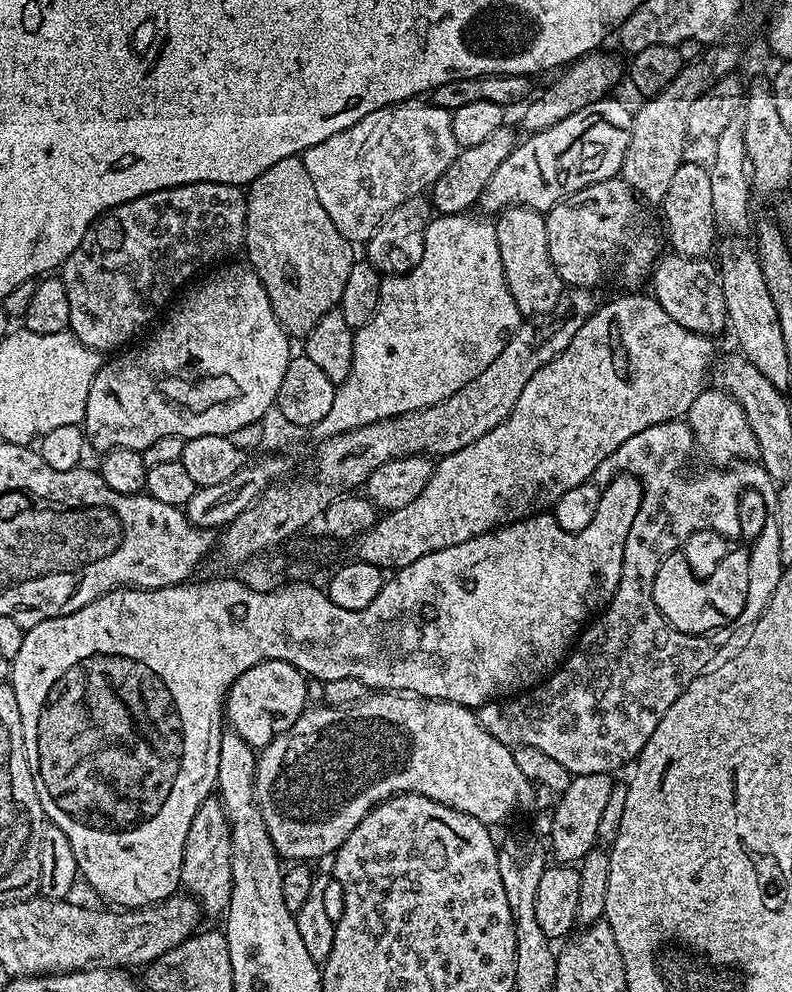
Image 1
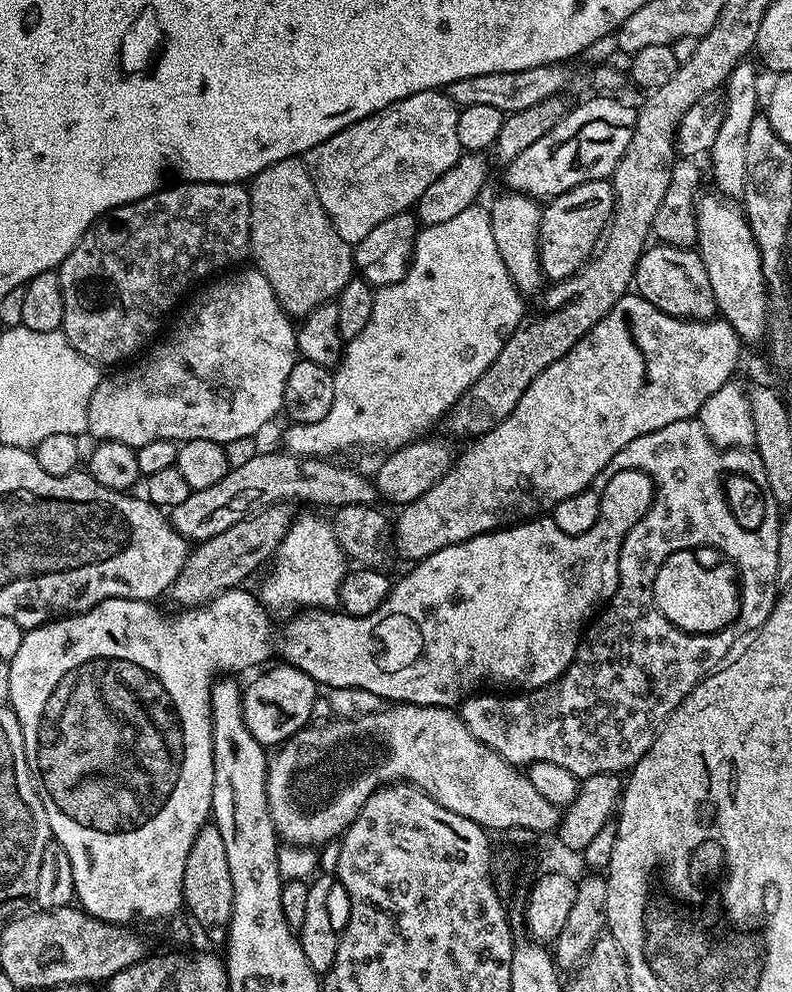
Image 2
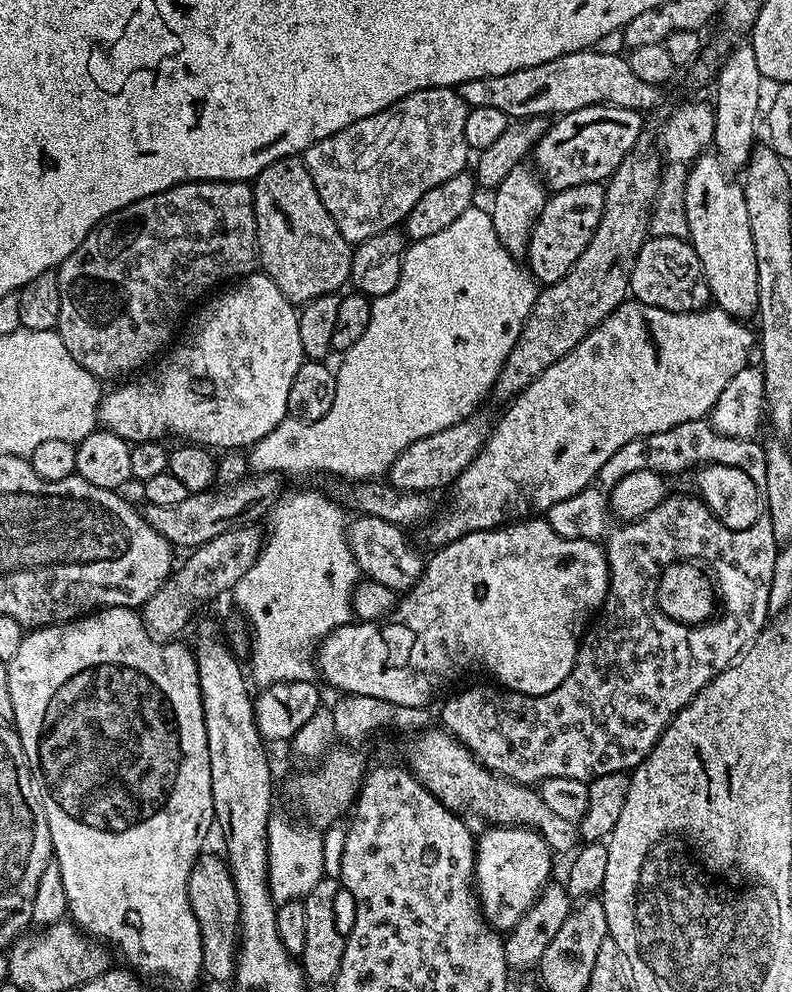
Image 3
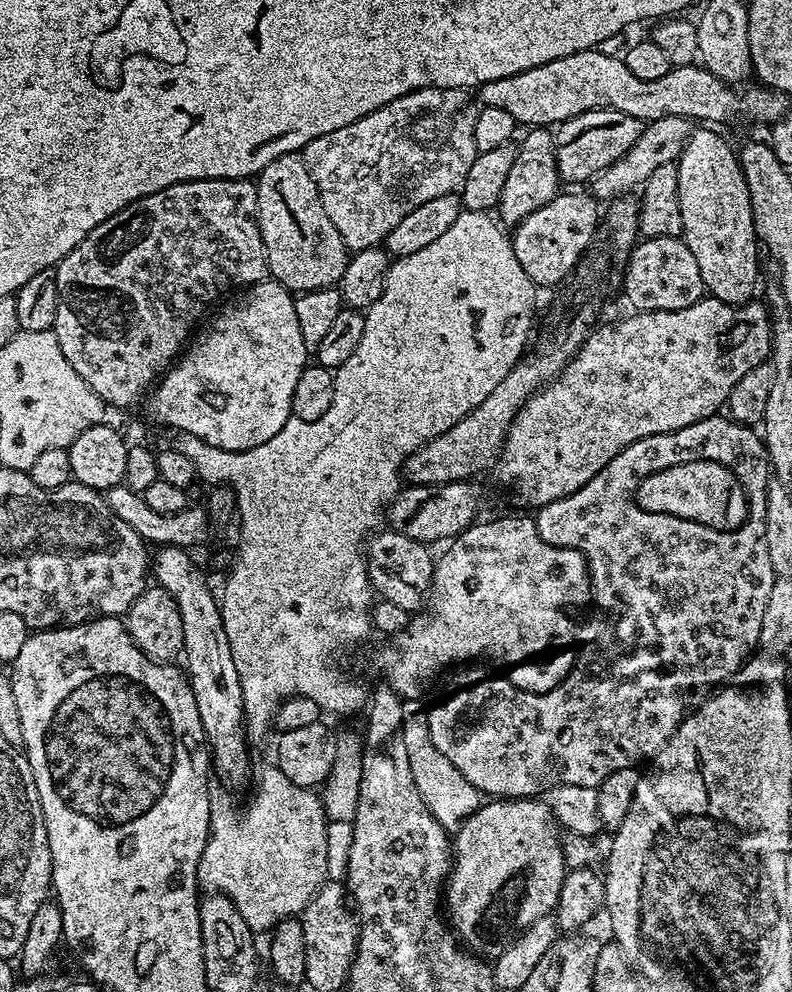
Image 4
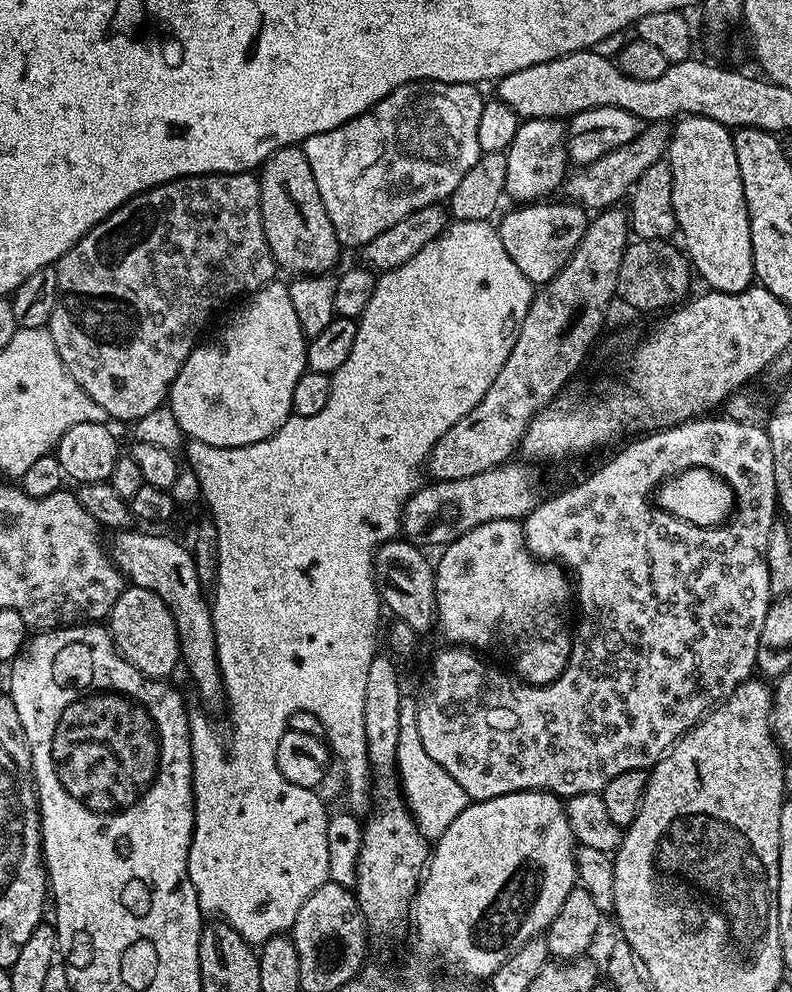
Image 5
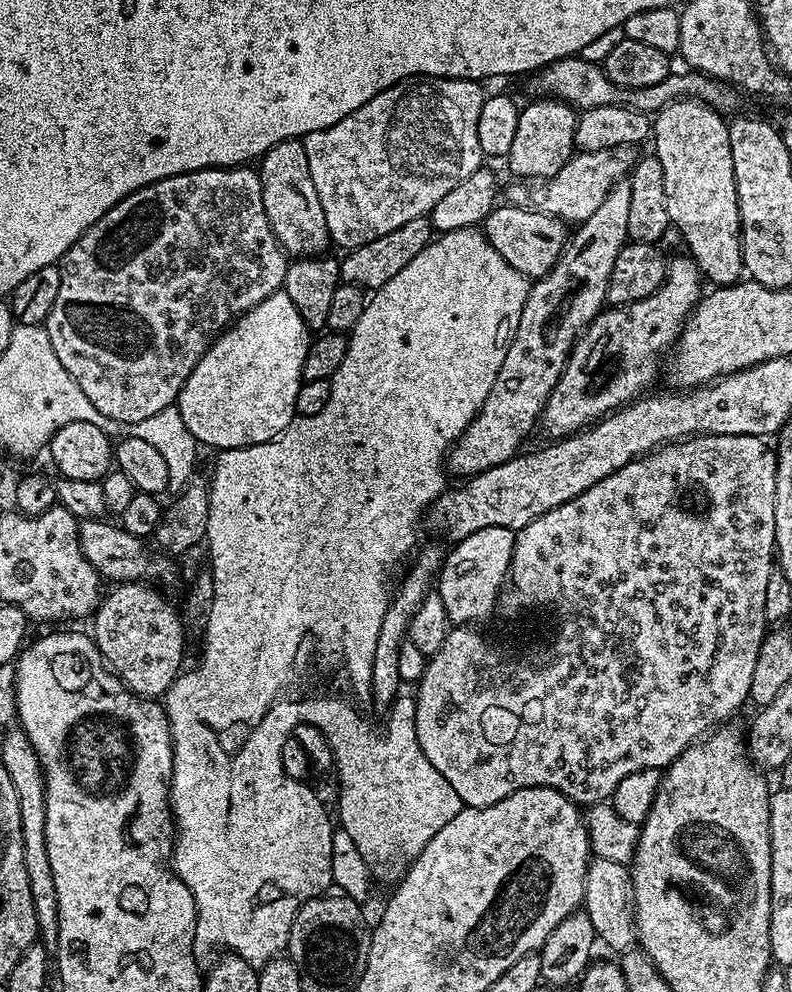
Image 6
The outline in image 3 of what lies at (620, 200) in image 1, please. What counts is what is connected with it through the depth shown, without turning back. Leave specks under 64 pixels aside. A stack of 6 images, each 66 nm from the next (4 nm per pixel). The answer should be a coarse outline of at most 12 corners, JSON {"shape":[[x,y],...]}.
{"shape":[[603,183],[549,195],[526,267],[558,282],[586,250]]}

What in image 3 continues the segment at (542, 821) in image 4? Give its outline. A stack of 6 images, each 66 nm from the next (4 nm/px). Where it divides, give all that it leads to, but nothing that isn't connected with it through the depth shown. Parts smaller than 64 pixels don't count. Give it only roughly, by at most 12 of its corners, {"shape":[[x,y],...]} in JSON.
{"shape":[[533,828],[476,840],[474,891],[504,934],[548,887],[554,853]]}

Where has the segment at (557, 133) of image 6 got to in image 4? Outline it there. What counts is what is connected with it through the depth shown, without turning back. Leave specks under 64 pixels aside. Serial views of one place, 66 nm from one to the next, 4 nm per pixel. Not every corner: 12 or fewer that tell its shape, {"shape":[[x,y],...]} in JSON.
{"shape":[[536,126],[519,141],[499,219],[520,224],[562,191],[556,142]]}

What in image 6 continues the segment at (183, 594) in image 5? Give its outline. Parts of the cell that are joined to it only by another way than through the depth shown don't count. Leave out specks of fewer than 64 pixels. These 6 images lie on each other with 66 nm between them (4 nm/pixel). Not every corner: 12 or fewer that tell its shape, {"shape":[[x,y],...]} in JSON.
{"shape":[[107,519],[80,524],[82,554],[111,582],[172,584],[171,555]]}

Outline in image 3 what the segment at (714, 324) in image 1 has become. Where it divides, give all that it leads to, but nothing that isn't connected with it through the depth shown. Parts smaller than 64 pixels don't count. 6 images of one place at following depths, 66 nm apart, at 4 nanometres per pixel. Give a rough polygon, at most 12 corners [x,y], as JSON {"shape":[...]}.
{"shape":[[652,236],[630,274],[630,296],[671,312],[710,304],[687,239]]}

